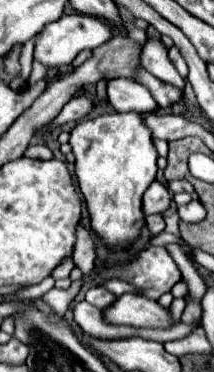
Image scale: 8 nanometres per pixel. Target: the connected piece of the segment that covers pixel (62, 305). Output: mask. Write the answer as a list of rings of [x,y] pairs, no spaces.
[[[79,278],[77,282],[73,282],[67,290],[61,290],[61,288],[51,288],[47,294],[43,294],[43,300],[57,312],[57,314],[65,314],[67,312],[67,308],[69,308],[69,304],[75,300],[75,296],[79,294],[79,290],[81,290],[81,282],[83,282],[83,278]]]

